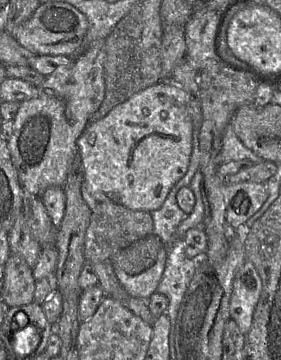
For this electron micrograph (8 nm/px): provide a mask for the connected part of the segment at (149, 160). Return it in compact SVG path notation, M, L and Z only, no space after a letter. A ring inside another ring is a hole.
M161 80L115 106L105 117L89 123L77 140L84 182L98 202L113 202L132 210L159 209L171 188L185 175L192 153L193 123L186 92L171 80Z

